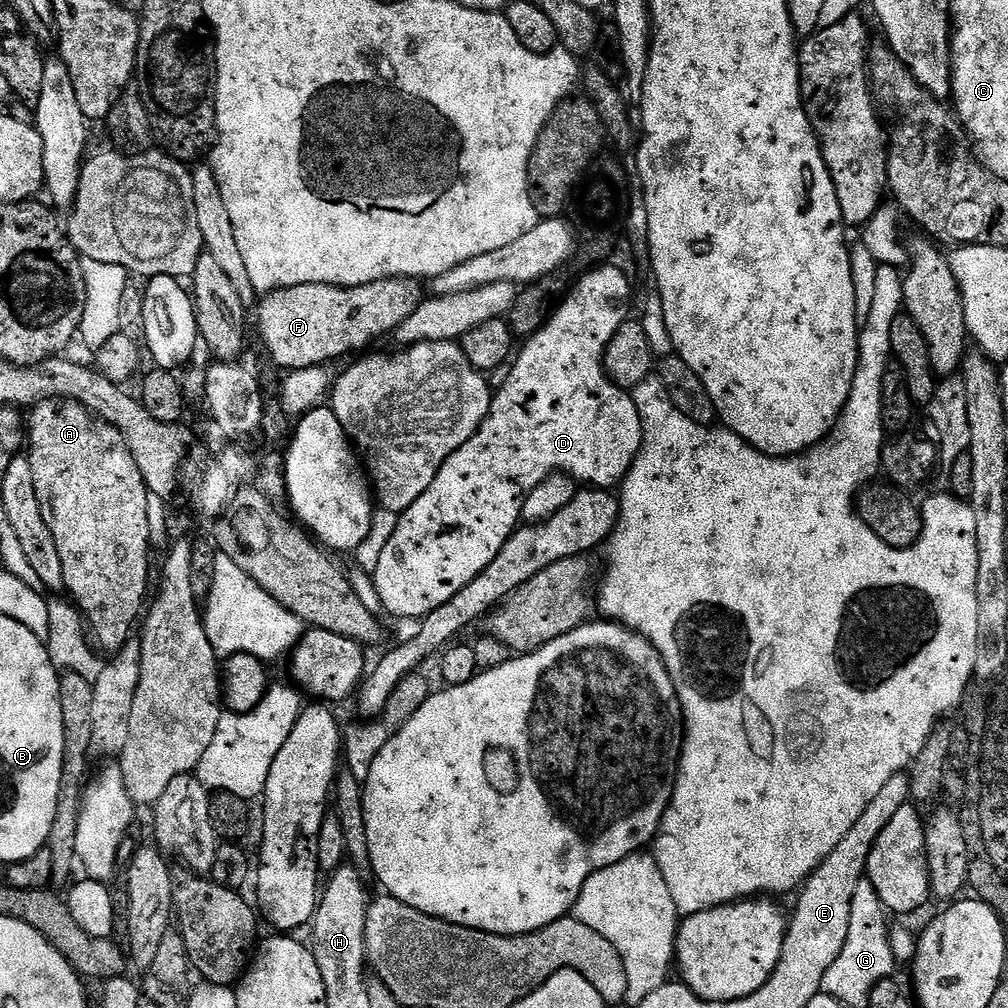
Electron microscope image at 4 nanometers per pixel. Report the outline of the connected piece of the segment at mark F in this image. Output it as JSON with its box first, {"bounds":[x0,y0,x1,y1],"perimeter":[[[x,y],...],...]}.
{"bounds":[256,276,422,372],"perimeter":[[[391,276],[388,280],[375,280],[362,286],[340,288],[336,284],[299,284],[289,288],[275,288],[261,295],[256,308],[256,332],[268,351],[268,356],[283,370],[297,372],[303,368],[318,368],[331,365],[331,360],[348,356],[351,352],[363,353],[383,336],[391,337],[406,318],[419,307],[422,293],[421,281],[407,276]]]}

